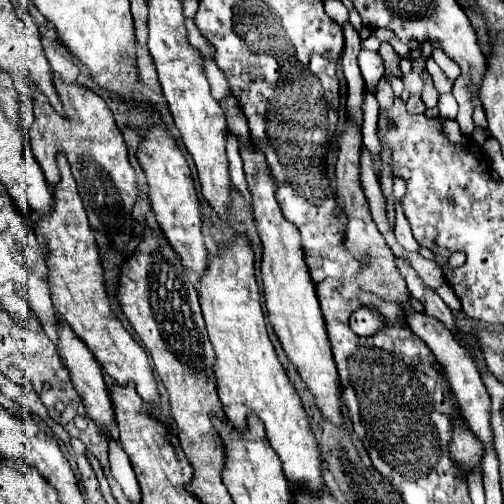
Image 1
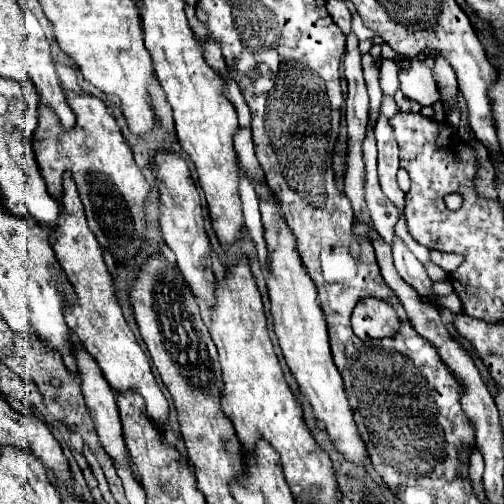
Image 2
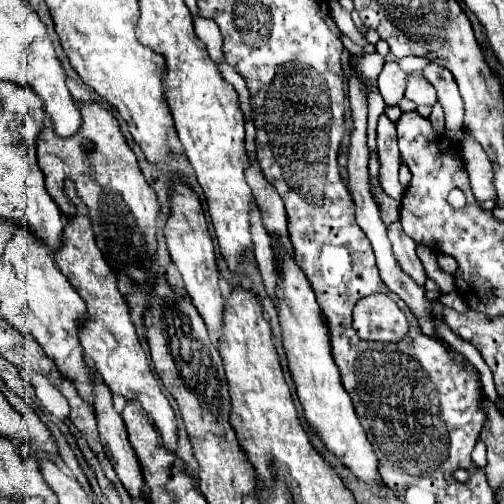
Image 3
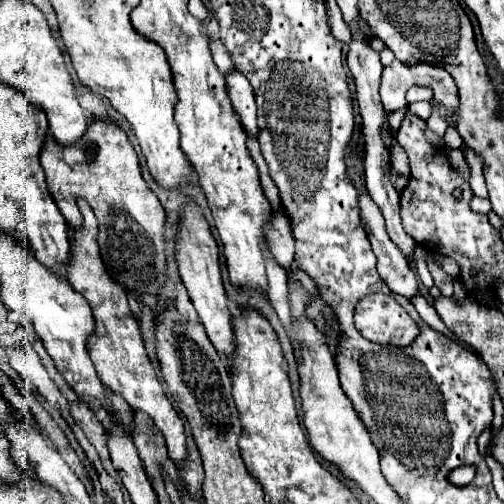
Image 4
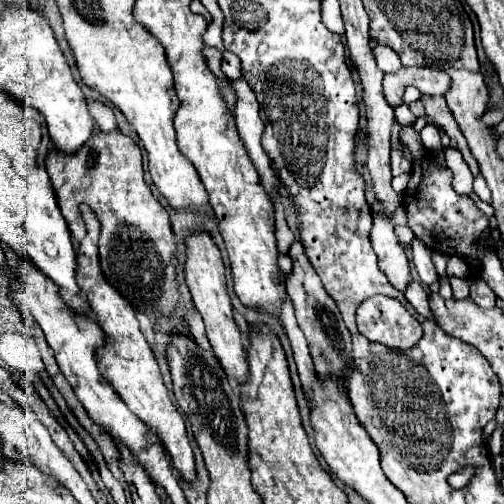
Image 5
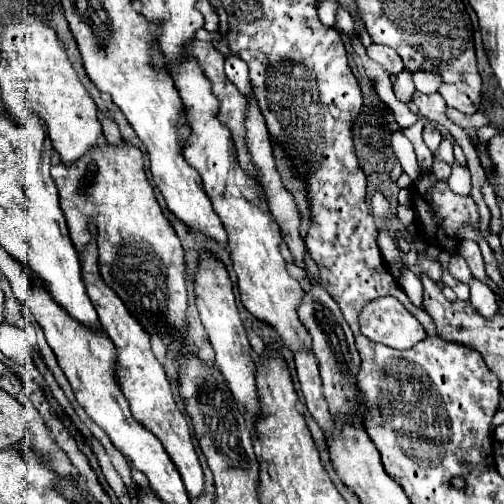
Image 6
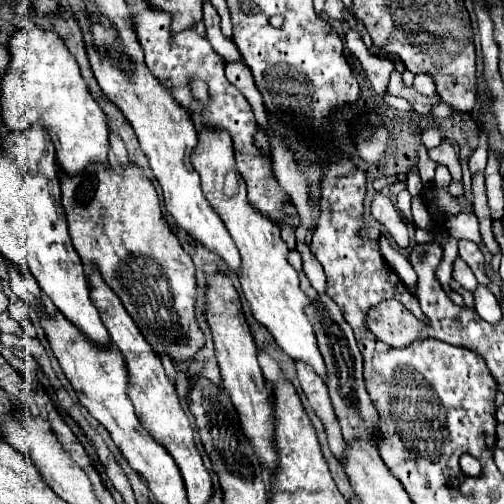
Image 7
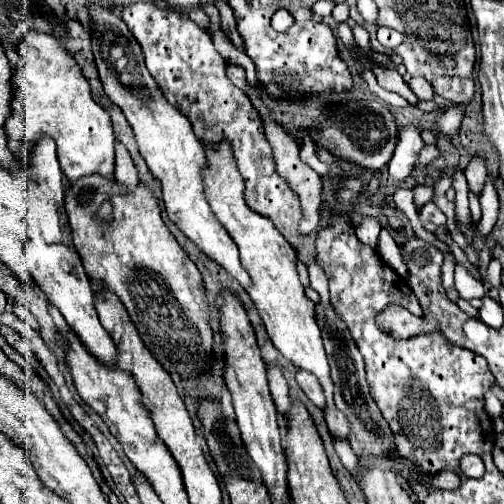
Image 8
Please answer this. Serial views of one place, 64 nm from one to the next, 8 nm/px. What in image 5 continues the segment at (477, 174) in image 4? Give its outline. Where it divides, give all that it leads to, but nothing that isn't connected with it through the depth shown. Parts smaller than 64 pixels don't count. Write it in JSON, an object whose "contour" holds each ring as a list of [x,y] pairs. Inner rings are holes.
{"contour":[[[482,176],[474,178],[474,192],[476,192],[476,195],[482,202],[488,202],[488,204],[490,204],[490,200],[492,200],[492,192],[488,190],[488,186],[486,186],[486,182],[484,182]]]}

